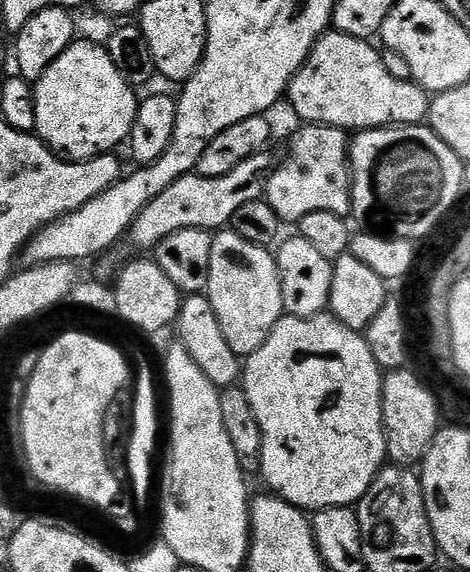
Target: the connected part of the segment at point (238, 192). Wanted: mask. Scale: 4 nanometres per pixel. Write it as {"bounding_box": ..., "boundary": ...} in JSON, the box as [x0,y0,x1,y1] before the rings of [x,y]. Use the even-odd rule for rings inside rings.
{"bounding_box":[129,152,273,251],"boundary":[[[270,152],[254,153],[245,163],[237,163],[229,175],[217,175],[216,177],[201,177],[188,175],[177,179],[141,215],[136,217],[129,234],[130,240],[135,240],[143,248],[143,251],[154,250],[155,246],[165,239],[165,235],[173,235],[178,229],[205,229],[219,231],[224,228],[237,215],[245,203],[260,200],[264,196],[267,175],[273,168]]]}

